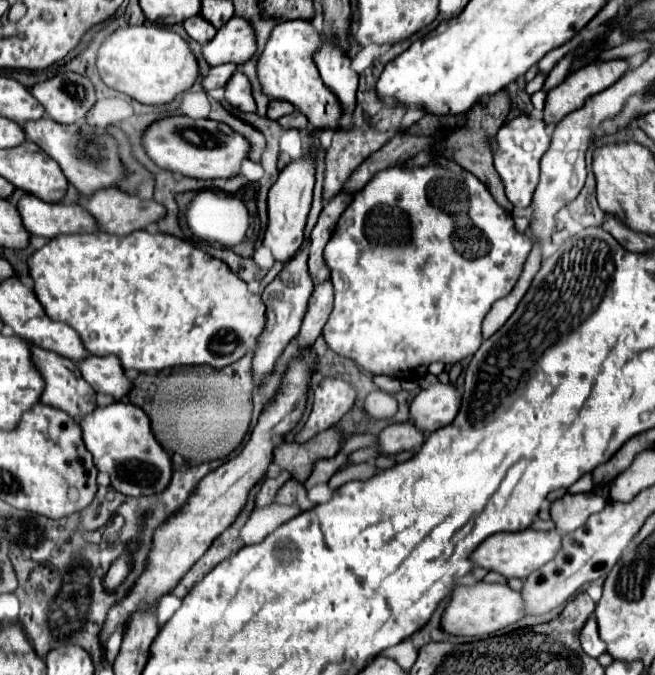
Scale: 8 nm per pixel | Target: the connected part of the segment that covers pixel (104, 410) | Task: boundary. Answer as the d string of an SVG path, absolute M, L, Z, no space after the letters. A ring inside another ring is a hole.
M113 402L95 406L91 414L81 420L83 442L93 454L93 462L99 470L109 472L111 486L129 496L159 494L171 480L171 458L155 440L147 414L131 402Z

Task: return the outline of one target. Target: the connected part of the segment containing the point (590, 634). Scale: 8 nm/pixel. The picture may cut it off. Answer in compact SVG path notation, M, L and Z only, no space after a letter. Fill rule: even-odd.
M589 618L587 624L581 630L581 648L585 650L585 654L589 654L591 658L599 658L605 652L605 642L601 642L599 632L597 632L597 622L595 618Z

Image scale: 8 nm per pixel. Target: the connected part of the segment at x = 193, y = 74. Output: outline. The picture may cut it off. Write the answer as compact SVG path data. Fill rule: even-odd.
M127 24L105 36L97 50L97 70L109 88L155 106L171 102L199 76L197 60L187 42L173 30L157 24Z

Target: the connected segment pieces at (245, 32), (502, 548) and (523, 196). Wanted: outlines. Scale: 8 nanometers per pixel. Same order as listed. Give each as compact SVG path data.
M233 16L225 26L217 30L217 34L201 46L201 54L209 66L219 64L243 64L247 62L257 50L253 30L243 18Z
M527 528L523 532L499 532L499 534L493 534L489 540L485 540L473 552L473 562L481 568L503 574L505 578L517 576L517 578L525 580L533 570L539 570L545 562L555 558L559 548L561 548L561 534L557 528L549 530L549 532L541 532L541 530L533 530L533 528Z
M534 109L530 113L519 114L513 120L505 122L495 136L495 142L497 150L493 160L495 160L495 170L503 180L505 194L515 208L527 208L531 204L533 190L537 186L539 160L551 144L551 136L547 134L547 126L543 121L543 111Z

